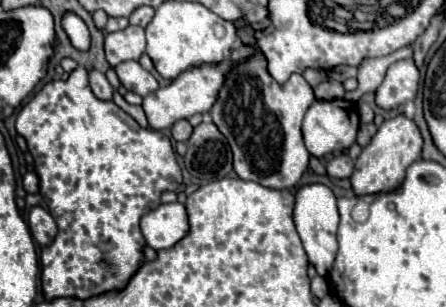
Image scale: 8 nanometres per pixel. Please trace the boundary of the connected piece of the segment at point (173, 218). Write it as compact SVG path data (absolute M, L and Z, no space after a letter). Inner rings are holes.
M159 204L141 218L141 232L153 250L173 248L189 234L189 214L185 204Z

